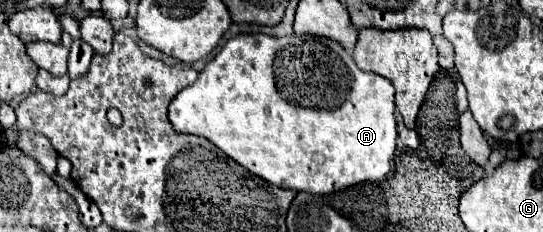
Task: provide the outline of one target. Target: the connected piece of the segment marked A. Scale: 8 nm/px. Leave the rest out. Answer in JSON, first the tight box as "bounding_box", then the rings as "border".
{"bounding_box":[168,34,396,194],"border":[[[240,34],[224,44],[224,48],[214,56],[212,62],[206,64],[206,68],[200,72],[198,80],[178,92],[178,96],[168,106],[168,118],[176,132],[180,134],[198,134],[202,138],[208,138],[214,146],[218,146],[226,156],[242,164],[252,174],[264,178],[266,182],[290,188],[296,192],[308,192],[308,194],[332,194],[338,190],[346,190],[350,186],[356,186],[360,182],[380,182],[386,178],[386,174],[394,166],[394,152],[396,152],[396,120],[394,120],[394,88],[392,84],[372,72],[362,72],[354,60],[352,50],[344,50],[342,44],[336,40],[314,36],[314,34],[302,34],[302,36],[288,36],[288,38],[274,38],[268,34]]]}

